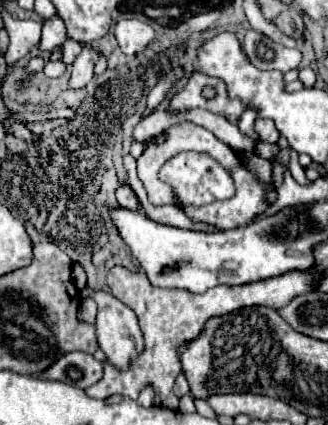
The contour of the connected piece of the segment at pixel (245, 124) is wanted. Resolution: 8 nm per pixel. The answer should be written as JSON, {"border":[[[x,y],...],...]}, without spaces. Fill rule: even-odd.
{"border":[[[245,110],[245,112],[239,116],[239,120],[237,120],[237,126],[239,126],[239,130],[241,130],[243,134],[247,134],[249,138],[253,138],[255,142],[261,142],[259,134],[255,132],[255,118],[257,118],[255,110]]]}

